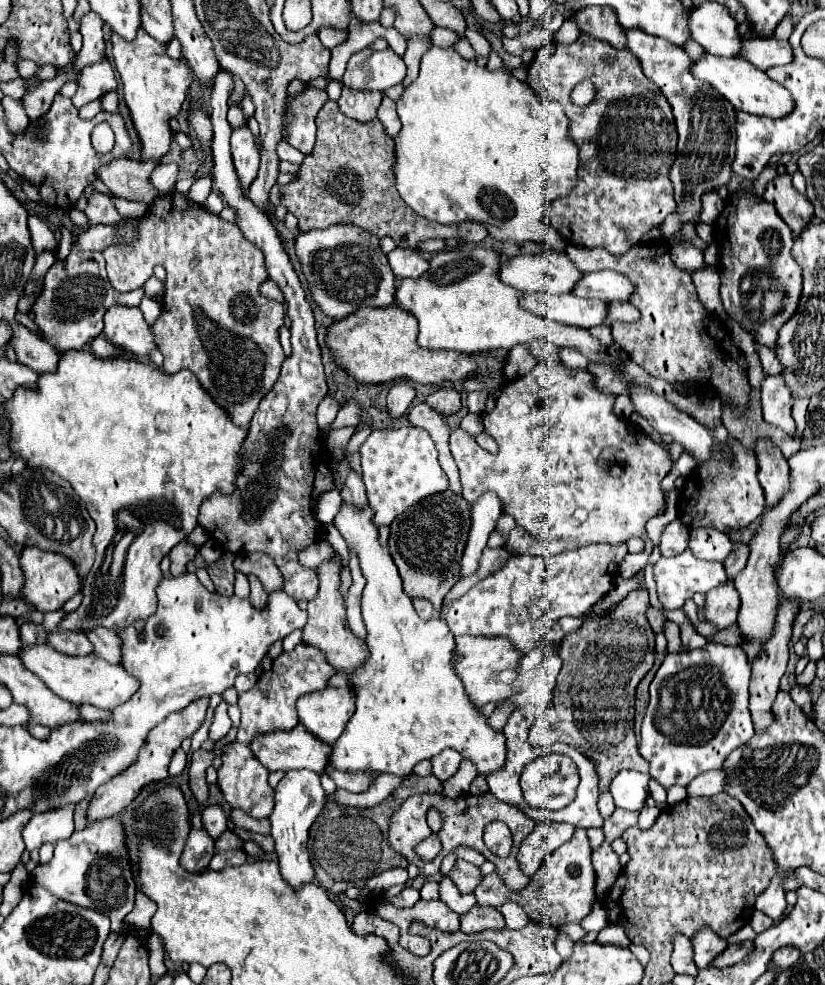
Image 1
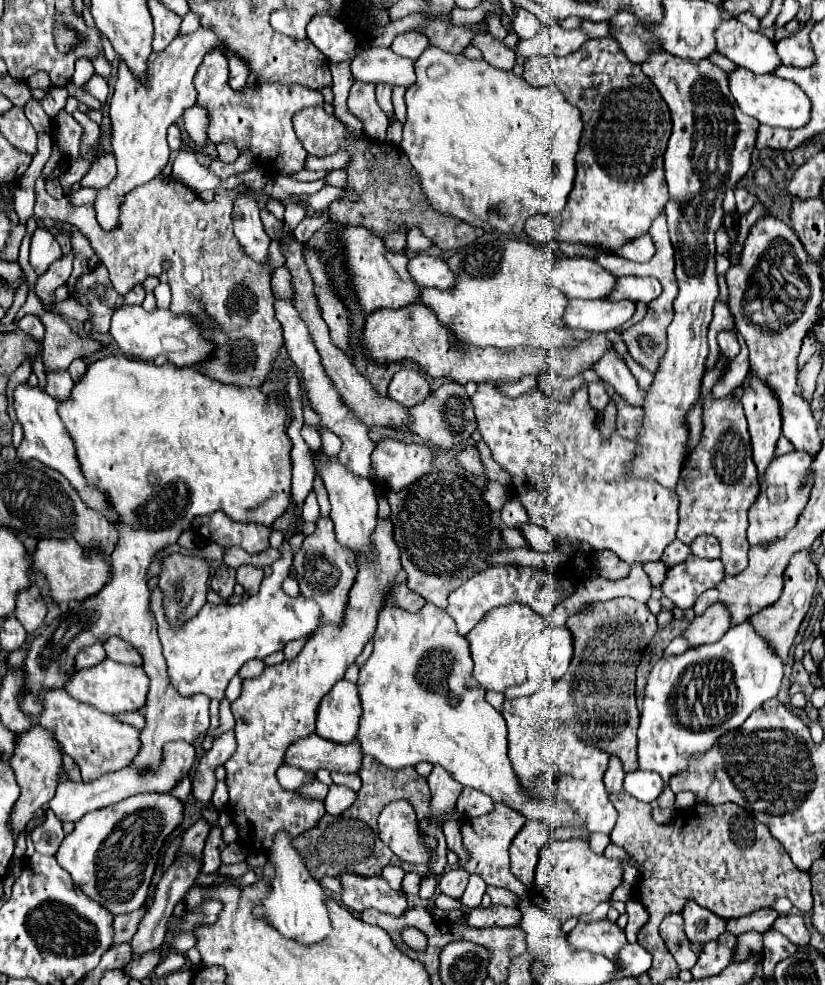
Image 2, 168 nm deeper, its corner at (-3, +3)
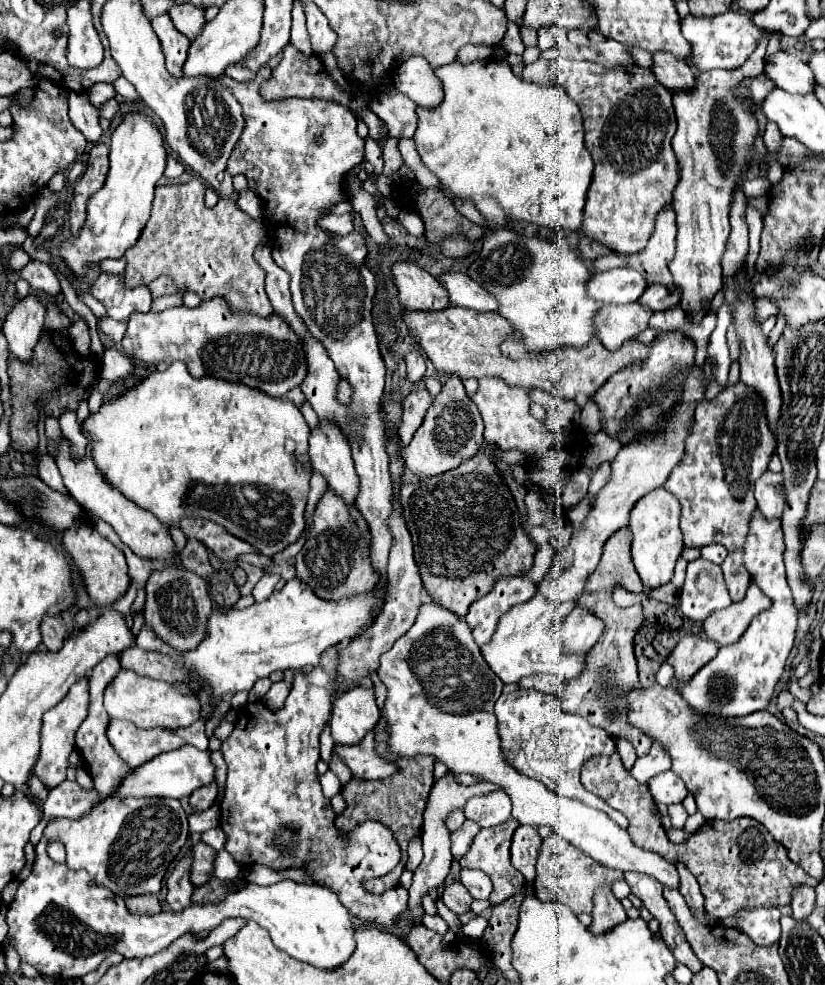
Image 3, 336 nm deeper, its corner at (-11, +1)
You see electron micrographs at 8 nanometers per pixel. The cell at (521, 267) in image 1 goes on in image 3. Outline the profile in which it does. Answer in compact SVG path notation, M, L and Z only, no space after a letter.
M609 269L591 273L585 281L585 291L599 303L631 303L637 301L647 287L647 281L633 269Z

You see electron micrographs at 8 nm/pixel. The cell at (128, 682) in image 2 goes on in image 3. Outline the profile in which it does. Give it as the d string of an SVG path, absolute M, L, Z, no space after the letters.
M121 669L105 689L105 709L113 719L125 719L137 723L143 729L153 729L153 727L187 727L199 719L201 705L195 695L183 697L167 681L141 677L135 671Z

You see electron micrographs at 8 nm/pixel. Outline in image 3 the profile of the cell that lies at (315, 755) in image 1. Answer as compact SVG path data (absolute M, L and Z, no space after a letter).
M369 731L359 745L335 745L333 753L343 759L343 763L351 769L353 777L359 779L385 779L393 775L397 769L395 765L387 763L375 753L375 743L373 743L373 731Z

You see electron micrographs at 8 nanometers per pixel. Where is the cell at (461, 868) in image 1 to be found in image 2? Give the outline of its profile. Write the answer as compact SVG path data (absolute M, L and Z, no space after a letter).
M451 869L447 873L443 873L439 877L439 891L453 897L453 899L461 899L461 893L465 891L467 887L467 879L469 879L469 873L465 869Z

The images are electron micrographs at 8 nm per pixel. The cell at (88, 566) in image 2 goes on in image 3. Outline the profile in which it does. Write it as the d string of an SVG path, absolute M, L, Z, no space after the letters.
M83 525L77 529L67 529L63 533L63 547L65 547L67 555L73 559L75 567L81 571L81 577L83 577L91 603L95 603L99 607L109 607L119 599L119 595L123 595L127 591L129 575L127 575L127 563L125 563L123 551L113 547L93 527Z

